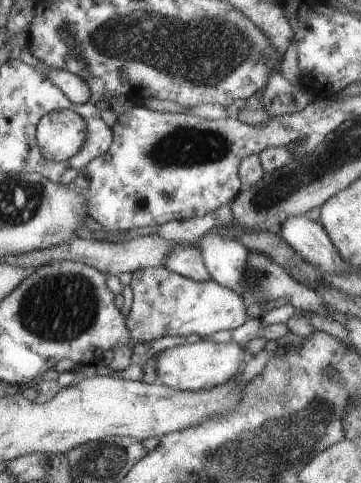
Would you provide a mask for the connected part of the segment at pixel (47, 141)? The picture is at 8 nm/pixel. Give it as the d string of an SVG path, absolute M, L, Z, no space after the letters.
M70 110L47 113L37 123L36 146L44 159L61 162L80 150L86 135L84 120Z

